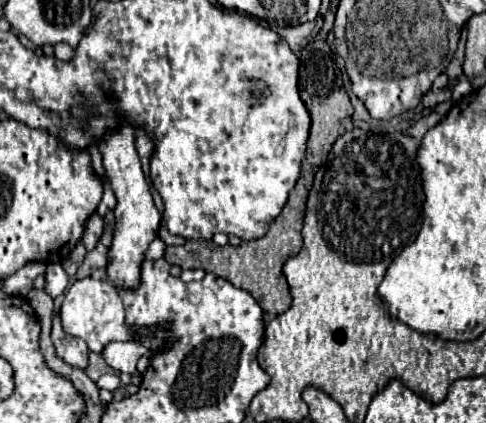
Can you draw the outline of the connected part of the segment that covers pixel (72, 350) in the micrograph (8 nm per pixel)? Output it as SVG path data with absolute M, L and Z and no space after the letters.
M60 314L54 316L52 320L52 342L54 342L54 348L56 348L56 354L68 362L70 366L74 368L86 368L88 364L88 348L86 348L86 342L84 340L78 340L70 334L66 334L62 330L62 322L60 322Z

